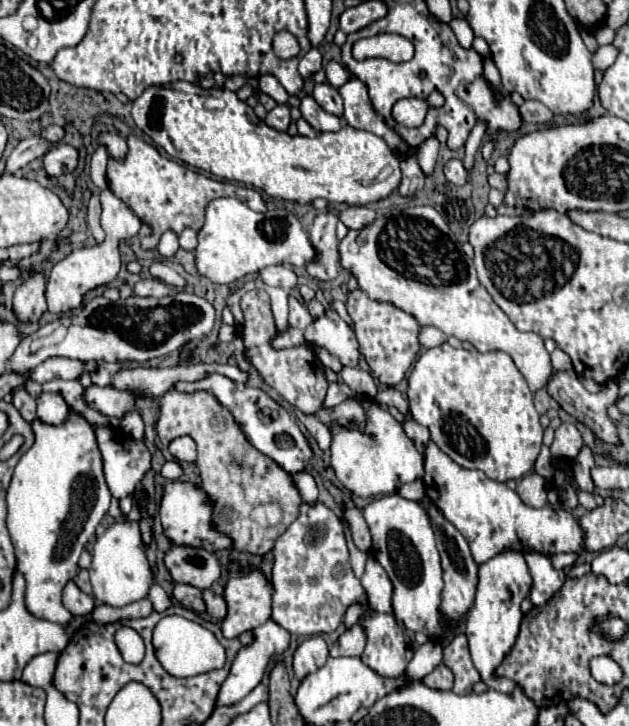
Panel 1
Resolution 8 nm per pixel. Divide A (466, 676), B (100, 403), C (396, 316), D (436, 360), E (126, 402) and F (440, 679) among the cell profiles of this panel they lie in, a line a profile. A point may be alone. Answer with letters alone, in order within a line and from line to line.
A
B E
C
D
F

